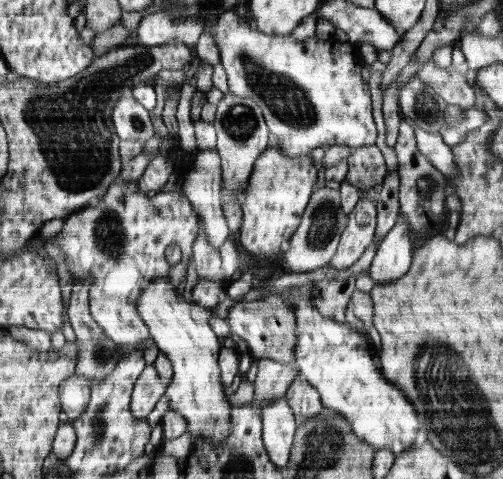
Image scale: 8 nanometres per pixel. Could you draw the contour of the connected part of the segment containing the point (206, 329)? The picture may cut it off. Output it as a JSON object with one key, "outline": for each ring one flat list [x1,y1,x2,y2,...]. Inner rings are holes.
{"outline":[[153,280,139,298,141,318,149,327,156,346,173,366,173,375,162,398,147,417,151,427,161,423,168,412,176,412,186,420,187,432,194,438,208,438,212,444,222,444,230,436,230,404,222,386,219,358,222,339,211,327,211,309,189,304,178,294,169,280]]}

